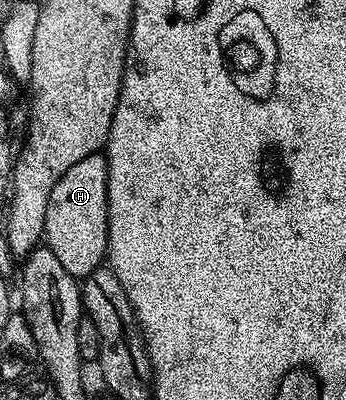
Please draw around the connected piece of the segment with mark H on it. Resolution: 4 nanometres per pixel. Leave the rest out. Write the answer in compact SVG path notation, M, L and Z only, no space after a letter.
M103 154L82 157L78 165L66 169L54 185L54 193L50 193L50 201L46 205L46 225L43 242L62 261L62 269L82 281L92 271L97 271L105 262L108 254L108 161Z

